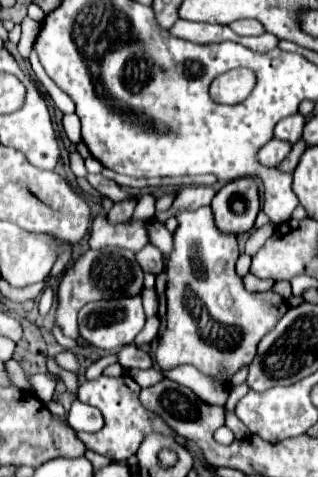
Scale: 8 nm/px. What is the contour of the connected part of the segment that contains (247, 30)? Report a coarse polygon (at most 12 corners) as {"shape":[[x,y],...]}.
{"shape":[[250,19],[234,21],[230,27],[238,35],[260,35],[264,27]]}

